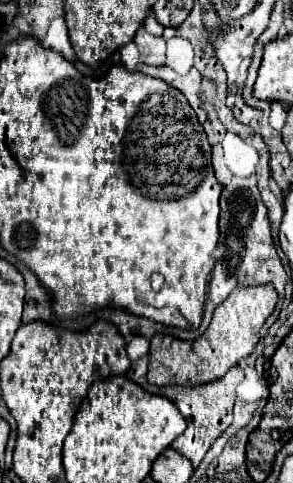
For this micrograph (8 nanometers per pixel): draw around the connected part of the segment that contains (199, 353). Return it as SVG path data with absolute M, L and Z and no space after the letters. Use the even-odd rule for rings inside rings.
M247 286L235 288L227 300L223 300L215 312L209 328L203 336L191 342L193 350L183 348L183 340L167 334L155 334L151 338L149 350L149 372L147 380L157 386L181 384L181 386L199 386L223 378L239 360L247 358L255 344L259 342L259 330L265 320L273 314L277 306L277 292L273 286Z

